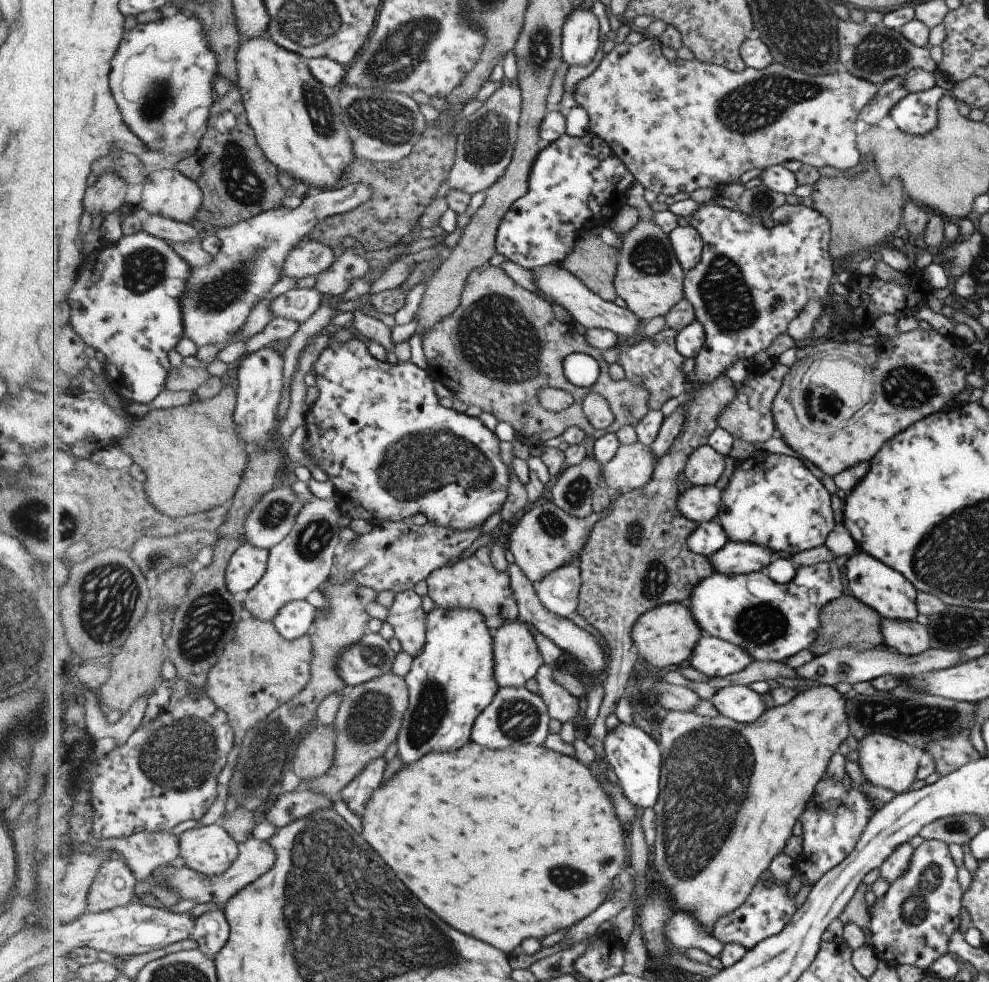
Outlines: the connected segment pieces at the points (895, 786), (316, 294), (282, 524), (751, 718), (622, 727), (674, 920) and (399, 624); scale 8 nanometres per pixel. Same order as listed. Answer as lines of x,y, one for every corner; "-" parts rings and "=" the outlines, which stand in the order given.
873,732
869,736
863,736
861,740
857,741
855,751
858,754
857,764
862,775
873,786
900,793
907,790
916,781
915,772
919,766
919,753
893,735
=
294,288
271,301
269,311
273,318
282,317
301,324
309,320
323,300
323,293
317,288
=
290,486
275,487
247,515
243,542
270,551
293,530
304,502
=
745,685
717,689
710,702
721,715
743,724
757,722
768,710
763,696
=
619,722
619,728
608,732
604,739
604,755
607,762
616,773
618,784
621,785
625,796
635,806
654,808
659,800
662,786
662,748
657,737
645,733
635,724
=
677,910
663,928
663,935
677,949
697,948
710,957
716,957
724,949
724,943
707,933
695,916
=
413,589
396,593
386,618
402,650
413,659
423,652
427,642
427,615
421,606
421,598

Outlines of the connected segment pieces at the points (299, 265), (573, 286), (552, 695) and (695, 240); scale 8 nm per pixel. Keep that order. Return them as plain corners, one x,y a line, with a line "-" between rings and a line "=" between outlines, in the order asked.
308,237
303,238
287,256
283,266
283,277
301,280
301,278
325,272
335,261
334,250
335,248
323,242
310,240
=
559,263
545,265
542,268
533,270
533,274
535,274
535,282
537,282
539,290
547,298
551,298
553,304
559,304
564,308
573,320
584,328
601,327
609,329
615,331
615,334
618,334
619,337
629,340
635,340
641,334
643,326
639,324
640,318
637,314
627,306
621,307
613,301
601,298
599,294
595,294
593,290
587,288
586,284
583,284
575,274
571,274
567,268
563,268
=
543,664
539,668
536,674
539,694
548,706
551,718
572,723
573,718
583,713
584,703
553,680
553,669
552,664
=
689,224
685,227
677,226
670,233
670,238
684,270
695,270
695,266
703,260
705,246
702,234
699,234
697,228

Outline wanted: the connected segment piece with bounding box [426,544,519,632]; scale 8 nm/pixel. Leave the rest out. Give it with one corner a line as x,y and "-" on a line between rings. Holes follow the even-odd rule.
492,545
481,546
467,558
438,568
426,580
426,584
428,586
427,596
434,601
436,606
441,606
445,610
455,610
455,608
479,610
487,618
487,624
491,626
491,630
495,632
511,618
518,618
519,612
518,602
511,588
510,573
503,572
494,565
491,558
491,552
494,549
-
503,608
508,610
509,618
501,618

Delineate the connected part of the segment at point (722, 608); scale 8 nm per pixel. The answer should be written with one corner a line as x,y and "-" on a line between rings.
831,560
818,562
813,566
797,567
795,578
785,584
775,582
767,574
763,574
763,571
740,575
715,573
701,581
693,590
691,607
695,620
702,626
705,635
722,638
735,646
741,646
755,661
786,661
801,651
810,650
811,642
818,636
822,608
842,595
837,563
838,561

